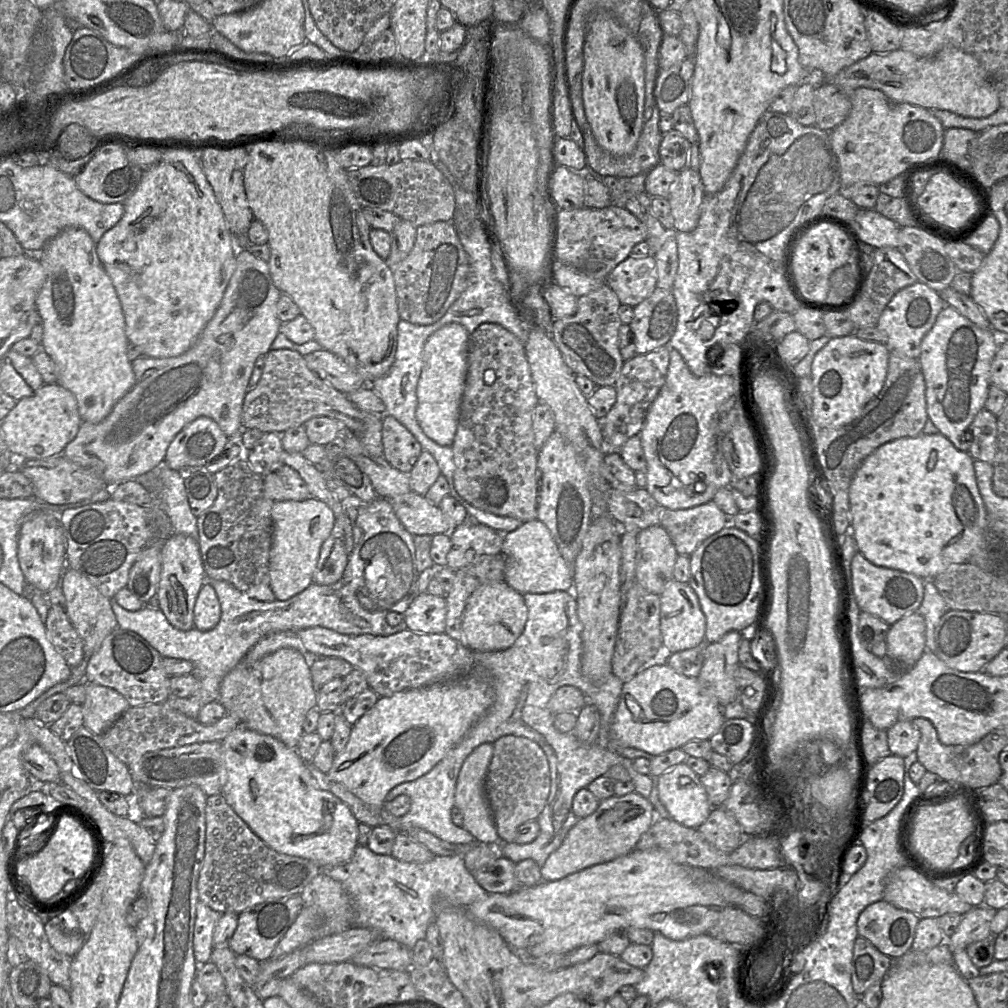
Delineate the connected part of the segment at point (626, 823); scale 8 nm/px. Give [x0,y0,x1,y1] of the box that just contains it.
[541,791,656,880]

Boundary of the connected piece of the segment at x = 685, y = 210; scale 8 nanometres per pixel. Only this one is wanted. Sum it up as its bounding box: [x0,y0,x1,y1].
[668,167,704,232]

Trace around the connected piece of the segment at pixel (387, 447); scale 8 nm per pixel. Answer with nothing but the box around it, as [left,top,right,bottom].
[382,416,422,474]

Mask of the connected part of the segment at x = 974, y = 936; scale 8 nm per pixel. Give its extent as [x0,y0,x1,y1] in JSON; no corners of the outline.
[946,905,996,954]

